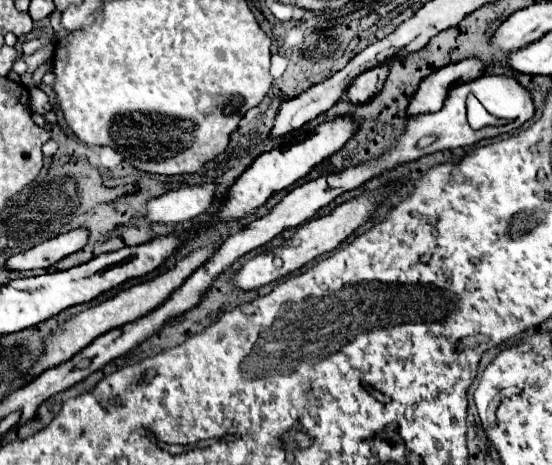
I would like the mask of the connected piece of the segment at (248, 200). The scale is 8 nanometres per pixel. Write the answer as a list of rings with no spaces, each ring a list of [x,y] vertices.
[[[342,116],[342,118],[334,118],[330,122],[320,124],[316,130],[308,132],[308,134],[300,134],[296,138],[292,138],[290,142],[282,144],[280,148],[274,148],[270,152],[264,152],[262,156],[258,156],[252,166],[236,180],[236,184],[230,188],[228,198],[222,204],[220,210],[220,218],[222,220],[230,220],[230,218],[242,218],[250,212],[254,212],[258,206],[262,206],[274,192],[288,188],[292,182],[296,182],[298,178],[306,176],[316,164],[320,164],[322,160],[326,160],[328,156],[332,156],[334,152],[338,152],[348,138],[352,138],[356,130],[356,124],[352,124],[350,116]]]

